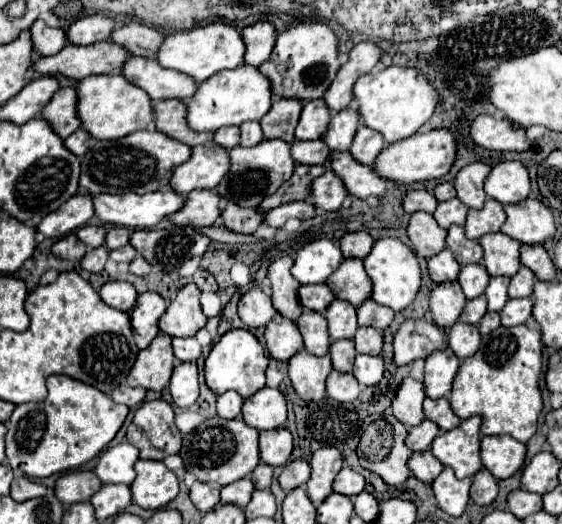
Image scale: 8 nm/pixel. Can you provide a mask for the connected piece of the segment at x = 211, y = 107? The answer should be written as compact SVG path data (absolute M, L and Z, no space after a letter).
M243 64L237 66L233 70L221 70L221 74L213 74L213 78L209 78L209 82L201 82L201 86L197 88L195 96L187 102L187 122L195 132L215 132L223 126L239 126L247 120L259 120L265 116L265 112L269 112L271 108L271 90L269 90L269 78L265 78L259 68Z

